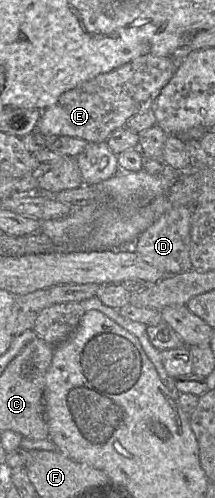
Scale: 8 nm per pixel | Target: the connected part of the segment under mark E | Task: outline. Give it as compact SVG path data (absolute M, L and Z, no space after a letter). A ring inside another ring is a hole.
M146 55L110 72L100 74L76 88L63 93L56 103L43 110L35 131L43 136L75 137L83 139L87 143L104 142L112 132L124 127L128 119L132 116L145 113L151 109L155 99L175 74L179 61L180 57L176 56L158 57Z

